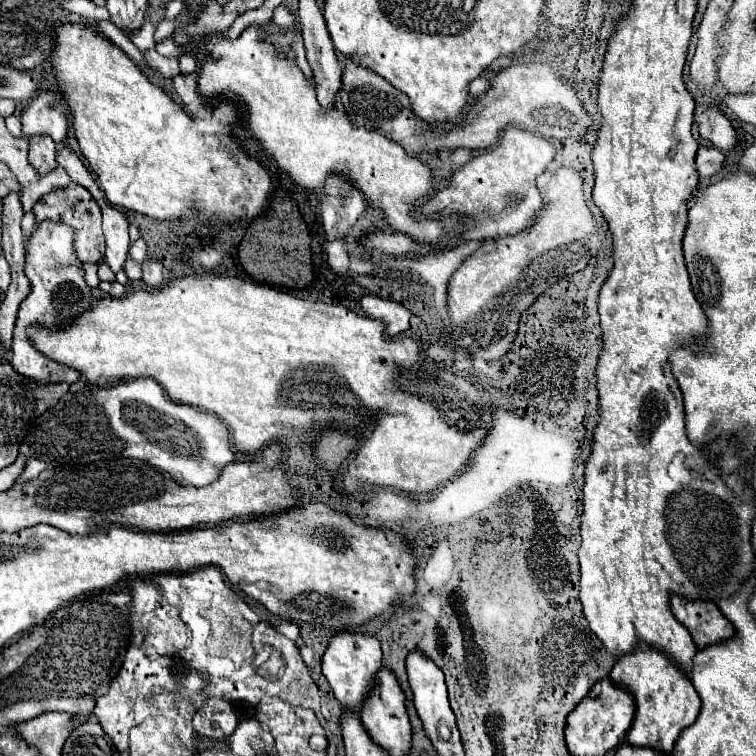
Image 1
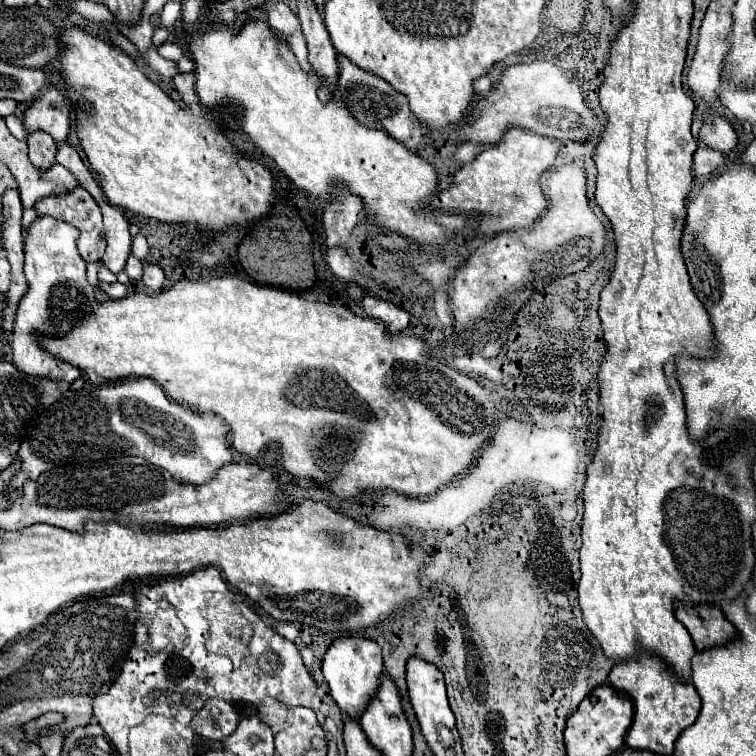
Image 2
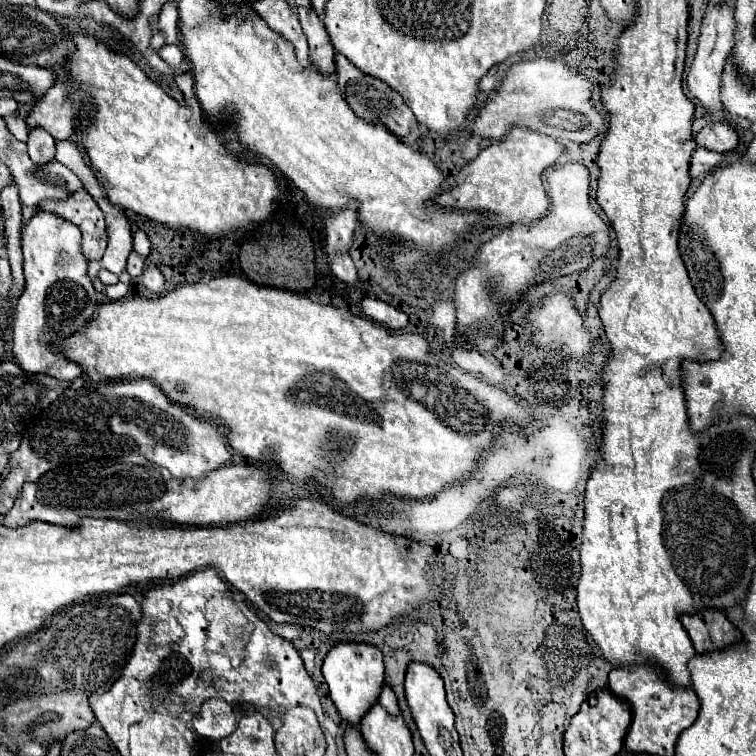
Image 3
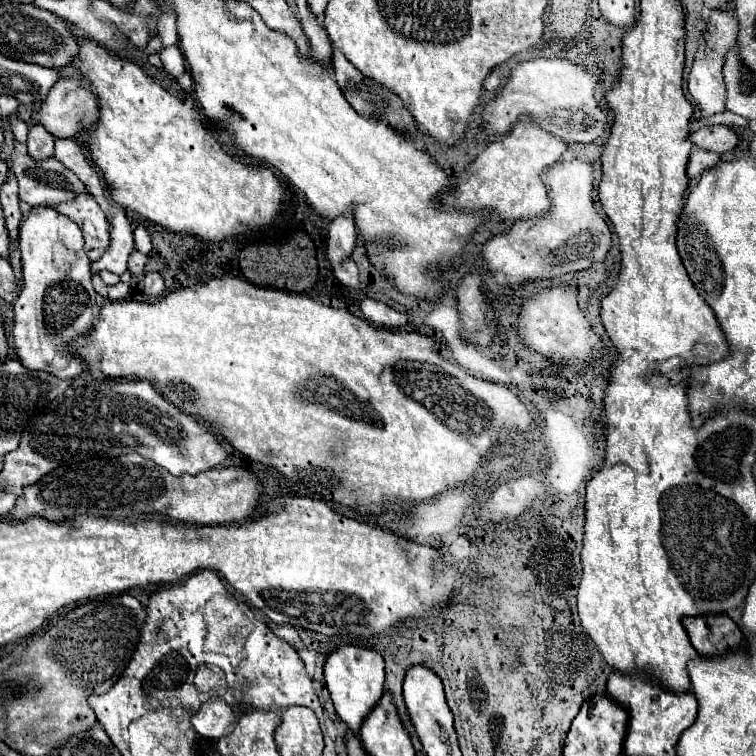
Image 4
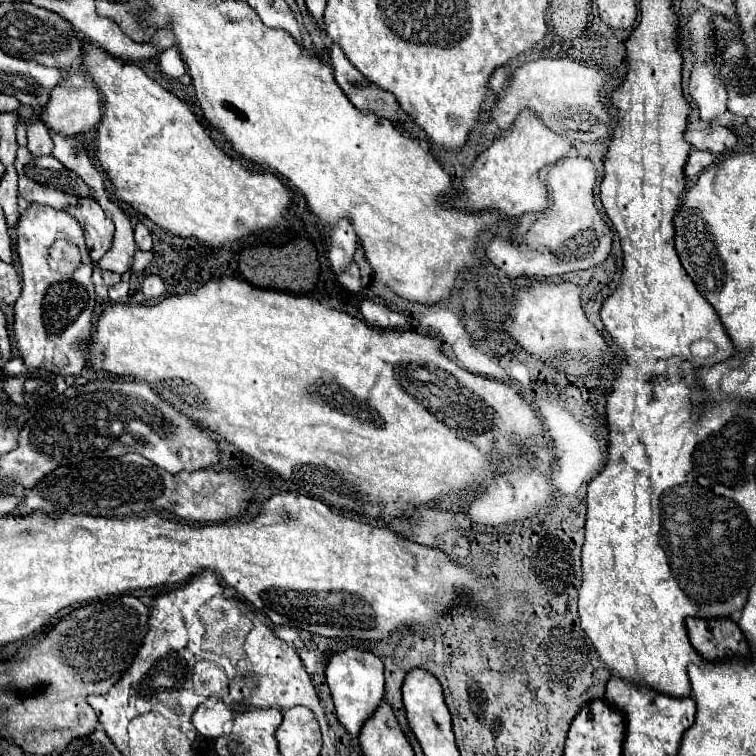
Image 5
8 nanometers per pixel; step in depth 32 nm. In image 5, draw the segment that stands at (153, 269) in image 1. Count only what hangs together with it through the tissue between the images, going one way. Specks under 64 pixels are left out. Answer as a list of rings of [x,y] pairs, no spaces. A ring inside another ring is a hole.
[[[148,274],[144,278],[144,284],[142,284],[142,292],[144,296],[150,300],[150,298],[160,298],[164,294],[164,282],[160,280],[158,274]]]

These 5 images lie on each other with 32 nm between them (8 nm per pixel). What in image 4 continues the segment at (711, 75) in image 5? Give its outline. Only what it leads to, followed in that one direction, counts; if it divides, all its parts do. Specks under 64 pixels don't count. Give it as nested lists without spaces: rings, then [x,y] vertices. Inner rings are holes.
[[[710,10],[710,16],[706,18],[706,30],[702,36],[702,42],[698,46],[696,60],[692,64],[690,76],[688,76],[688,90],[698,100],[702,108],[702,118],[710,118],[718,112],[724,112],[724,82],[722,82],[722,66],[726,52],[736,44],[736,32],[738,22],[734,18],[732,10]]]

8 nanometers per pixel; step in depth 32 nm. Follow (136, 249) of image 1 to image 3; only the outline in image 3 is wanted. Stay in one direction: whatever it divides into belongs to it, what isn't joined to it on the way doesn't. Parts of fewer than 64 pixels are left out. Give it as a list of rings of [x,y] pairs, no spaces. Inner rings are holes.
[[[138,230],[134,234],[134,252],[142,258],[146,258],[150,254],[150,242],[148,242],[148,236],[142,230]]]

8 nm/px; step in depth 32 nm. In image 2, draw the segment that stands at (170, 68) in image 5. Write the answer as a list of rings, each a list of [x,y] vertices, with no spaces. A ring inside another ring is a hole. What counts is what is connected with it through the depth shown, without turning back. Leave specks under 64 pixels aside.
[[[166,40],[164,44],[160,44],[158,46],[158,54],[164,56],[164,58],[168,58],[168,60],[174,60],[174,62],[178,62],[184,56],[182,48],[176,42],[172,42],[172,40]]]

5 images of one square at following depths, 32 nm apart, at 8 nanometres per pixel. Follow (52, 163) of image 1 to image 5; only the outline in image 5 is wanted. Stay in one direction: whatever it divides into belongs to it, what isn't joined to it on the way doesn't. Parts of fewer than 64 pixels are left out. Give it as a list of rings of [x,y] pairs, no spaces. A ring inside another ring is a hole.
[[[38,120],[38,122],[26,122],[26,130],[28,130],[28,150],[32,156],[48,156],[52,154],[54,142],[50,138],[48,128]]]

